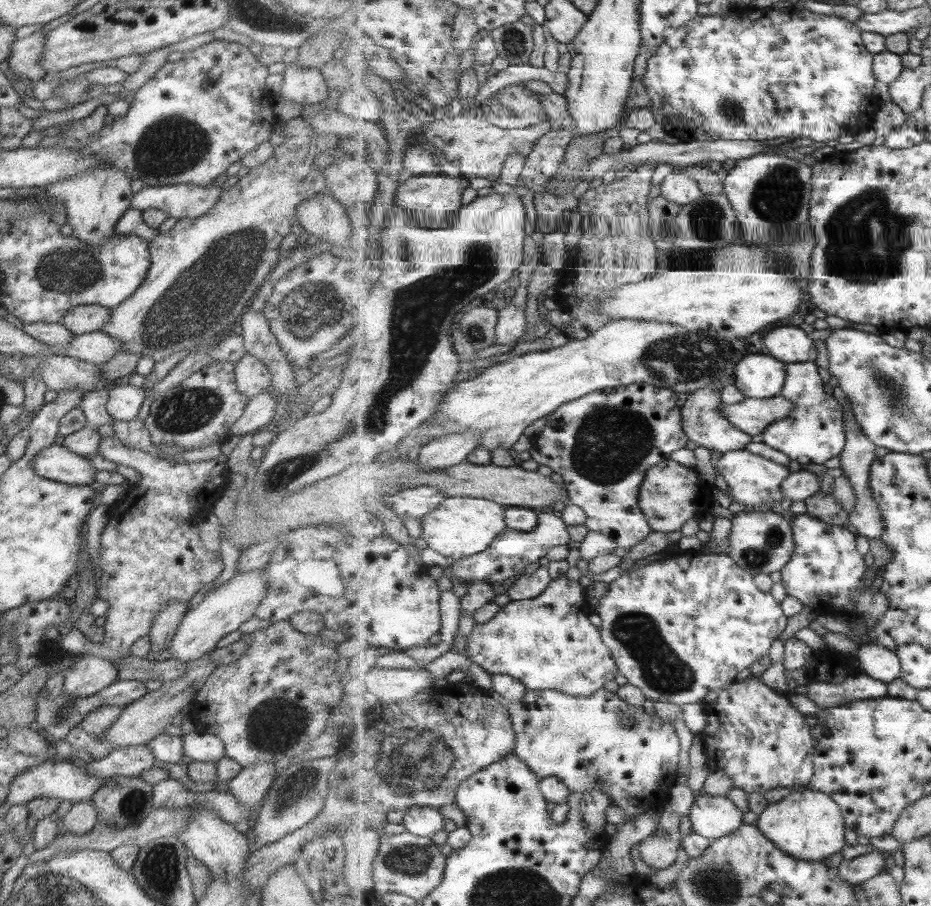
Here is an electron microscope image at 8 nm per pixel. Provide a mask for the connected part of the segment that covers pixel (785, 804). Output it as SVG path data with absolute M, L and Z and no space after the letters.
M809 788L792 792L781 802L769 804L758 815L756 825L777 848L799 860L823 861L841 852L845 846L846 820L839 804L827 793Z

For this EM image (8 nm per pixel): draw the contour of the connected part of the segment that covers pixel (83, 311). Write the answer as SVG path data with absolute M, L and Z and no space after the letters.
M96 304L77 305L65 311L60 322L74 335L99 331L103 324L107 322L109 313L109 308Z

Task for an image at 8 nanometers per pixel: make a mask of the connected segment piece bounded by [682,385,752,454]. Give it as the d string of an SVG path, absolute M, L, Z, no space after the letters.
M709 385L688 394L688 398L682 407L682 414L684 428L690 440L698 446L704 446L709 450L725 454L726 452L745 449L751 442L752 434L743 432L723 416L724 412L720 409L724 405L722 401L722 389Z

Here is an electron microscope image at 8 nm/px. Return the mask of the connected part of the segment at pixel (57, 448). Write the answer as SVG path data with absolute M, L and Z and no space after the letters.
M53 443L37 452L32 458L31 468L37 476L55 483L65 483L69 488L94 485L92 474L95 469L89 460L69 452L63 445Z

